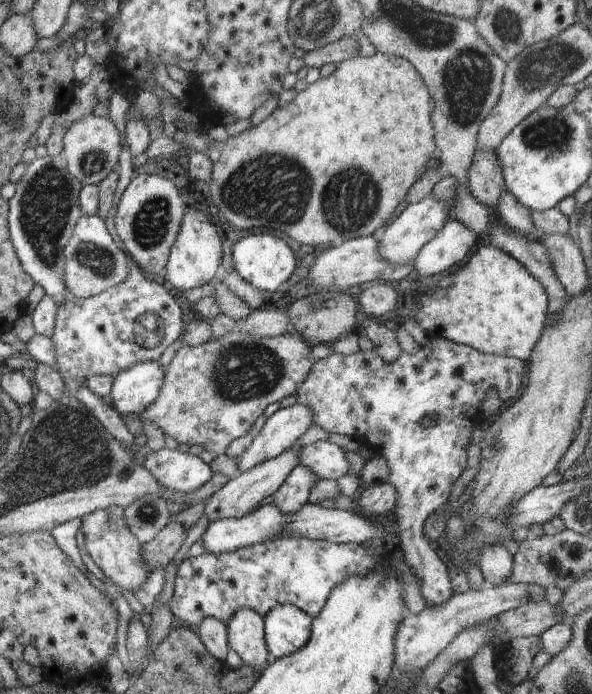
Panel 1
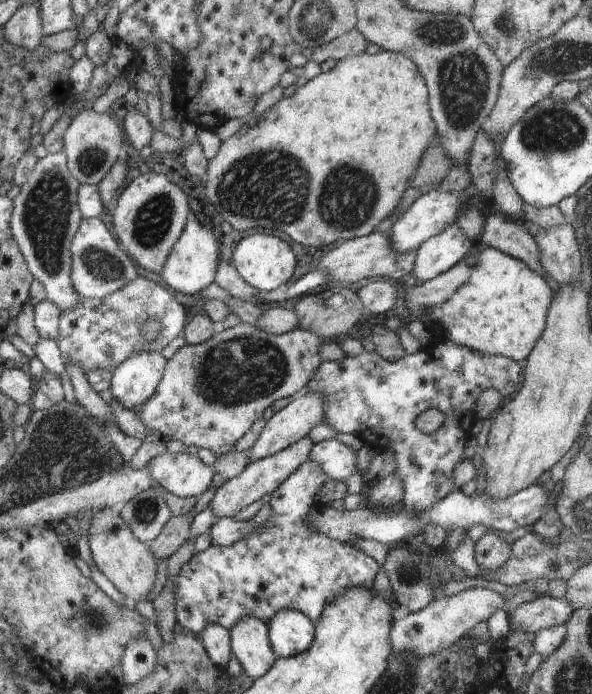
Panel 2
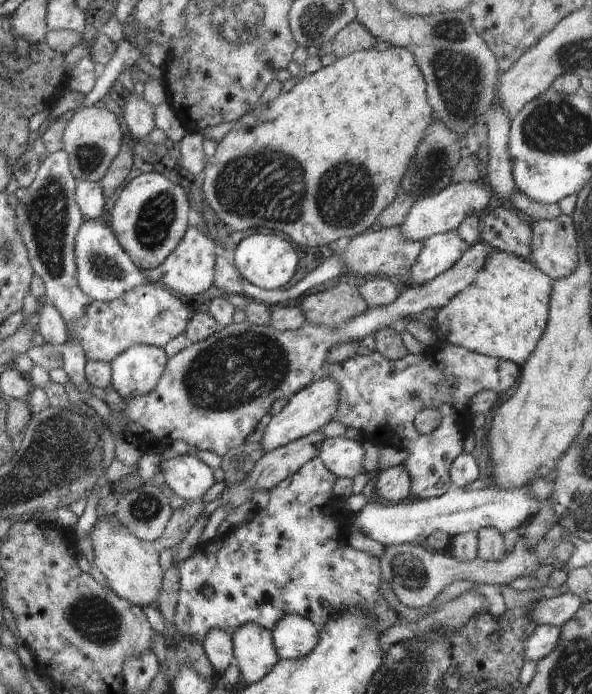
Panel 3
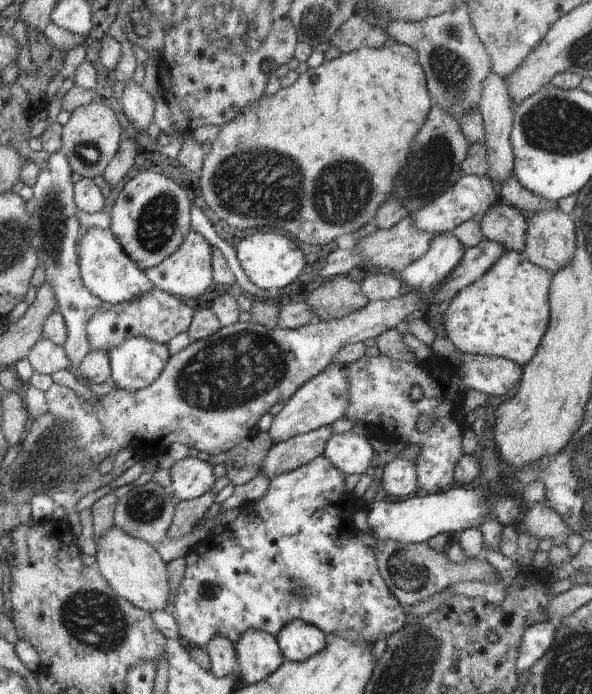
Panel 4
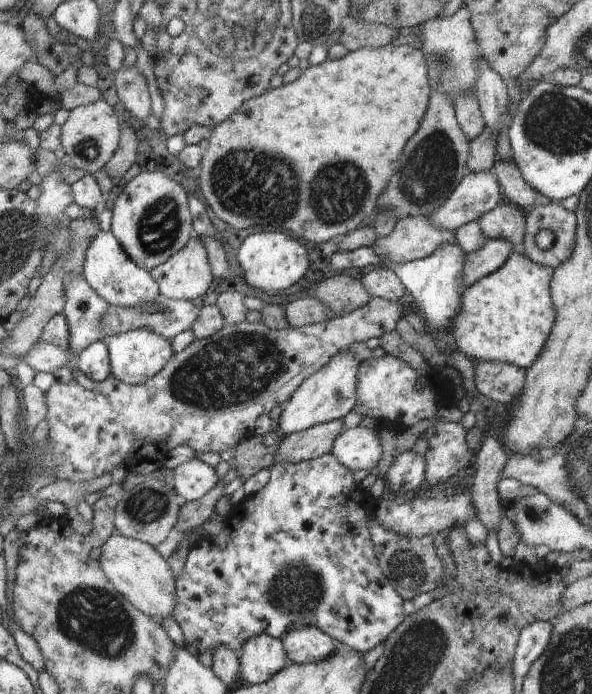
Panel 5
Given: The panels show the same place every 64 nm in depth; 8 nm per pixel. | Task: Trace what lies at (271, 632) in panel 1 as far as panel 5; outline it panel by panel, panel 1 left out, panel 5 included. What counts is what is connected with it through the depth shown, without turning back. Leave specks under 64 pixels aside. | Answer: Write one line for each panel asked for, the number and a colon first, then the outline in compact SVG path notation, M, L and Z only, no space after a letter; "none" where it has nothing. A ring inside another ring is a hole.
2: M279 610L267 622L267 634L271 650L279 660L309 650L315 638L315 626L305 614L297 610Z
3: M287 614L275 622L271 640L279 660L297 660L315 650L319 642L319 630L309 618Z
4: M291 620L275 636L279 652L287 662L303 662L325 646L325 634L303 620Z
5: M301 626L287 632L287 636L281 638L281 644L289 664L299 666L331 658L331 654L335 654L335 650L339 650L341 646L341 642L333 640L315 626Z

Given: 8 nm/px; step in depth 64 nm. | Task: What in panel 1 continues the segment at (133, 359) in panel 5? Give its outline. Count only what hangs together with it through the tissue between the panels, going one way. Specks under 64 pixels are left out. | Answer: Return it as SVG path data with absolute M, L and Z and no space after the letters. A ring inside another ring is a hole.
M143 362L113 378L111 406L117 410L121 420L135 418L143 422L141 414L157 400L163 386L165 374L161 368L159 362Z

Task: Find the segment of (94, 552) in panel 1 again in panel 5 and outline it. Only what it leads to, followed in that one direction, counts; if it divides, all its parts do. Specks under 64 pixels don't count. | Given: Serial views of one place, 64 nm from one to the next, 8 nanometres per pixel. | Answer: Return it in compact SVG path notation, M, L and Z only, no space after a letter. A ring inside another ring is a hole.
M113 534L101 546L101 556L97 562L107 580L131 606L157 622L175 614L175 578L167 566L167 560L161 558L151 544Z

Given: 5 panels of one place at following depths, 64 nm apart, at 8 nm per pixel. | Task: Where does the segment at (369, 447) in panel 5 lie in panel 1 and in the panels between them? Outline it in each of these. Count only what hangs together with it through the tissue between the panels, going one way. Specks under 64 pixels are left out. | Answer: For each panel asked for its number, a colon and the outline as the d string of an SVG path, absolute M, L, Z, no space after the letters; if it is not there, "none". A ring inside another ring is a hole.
1: M315 442L311 446L305 446L299 450L297 466L303 466L311 470L319 480L337 480L347 474L349 462L345 458L343 448L331 444L331 442Z
2: M325 440L325 442L315 444L307 462L319 464L321 470L325 472L327 480L331 478L331 480L345 482L351 474L357 472L355 452L337 440Z
3: M333 438L333 440L323 440L317 452L317 458L323 460L323 466L335 474L337 478L353 478L357 474L363 472L363 444L361 442L353 442L353 440L345 440L341 438Z
4: M353 432L331 436L325 442L323 458L331 462L341 474L365 474L371 472L371 460L373 460L373 448L369 444L369 434L355 436Z

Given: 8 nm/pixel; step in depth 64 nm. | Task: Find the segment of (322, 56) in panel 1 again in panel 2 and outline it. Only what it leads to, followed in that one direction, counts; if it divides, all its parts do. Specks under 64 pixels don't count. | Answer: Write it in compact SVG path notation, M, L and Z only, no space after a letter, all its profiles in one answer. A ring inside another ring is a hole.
M357 26L353 30L349 30L347 34L335 38L333 42L325 44L325 46L319 46L313 50L311 54L311 62L315 64L323 64L327 60L335 60L335 62L341 62L345 58L353 58L353 56L361 56L367 48L367 38L363 38L363 34L357 30Z

